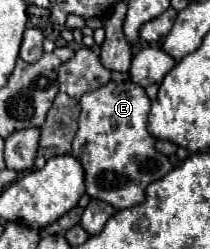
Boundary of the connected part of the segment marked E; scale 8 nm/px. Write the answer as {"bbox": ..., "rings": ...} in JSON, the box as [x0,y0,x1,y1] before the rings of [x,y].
{"bbox":[73,81,171,209],"rings":[[[109,81],[107,85],[99,87],[97,91],[85,93],[81,99],[81,115],[79,115],[79,131],[73,139],[73,151],[77,159],[81,159],[85,169],[85,185],[87,193],[93,199],[103,199],[115,209],[127,209],[141,205],[145,201],[145,187],[161,177],[165,177],[171,171],[171,163],[167,155],[159,153],[155,149],[155,137],[149,133],[147,127],[147,115],[151,109],[151,99],[147,97],[143,87],[137,87],[133,81]]]}

